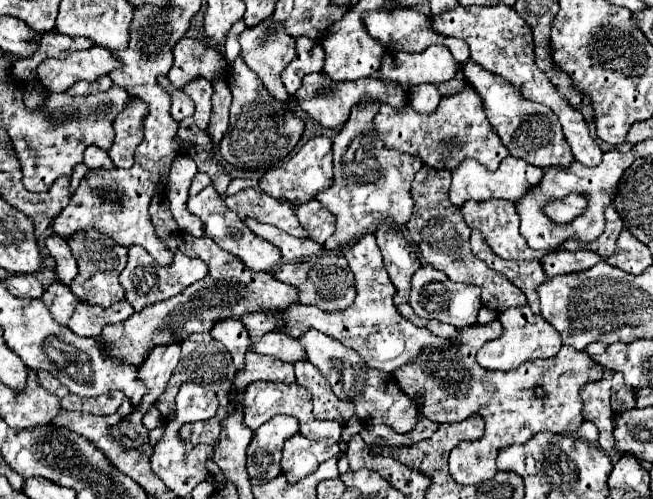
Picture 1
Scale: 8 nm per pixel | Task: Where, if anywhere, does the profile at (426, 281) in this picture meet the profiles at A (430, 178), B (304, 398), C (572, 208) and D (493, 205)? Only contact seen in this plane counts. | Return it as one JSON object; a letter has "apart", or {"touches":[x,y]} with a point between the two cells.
{"A":{"touches":[456,282]},"B":"apart","C":"apart","D":"apart"}

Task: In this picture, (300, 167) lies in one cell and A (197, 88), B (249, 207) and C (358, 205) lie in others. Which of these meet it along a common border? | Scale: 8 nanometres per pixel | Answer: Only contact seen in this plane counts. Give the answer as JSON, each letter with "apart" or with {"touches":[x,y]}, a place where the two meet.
{"A":"apart","B":{"touches":[274,197]},"C":{"touches":[333,169]}}

